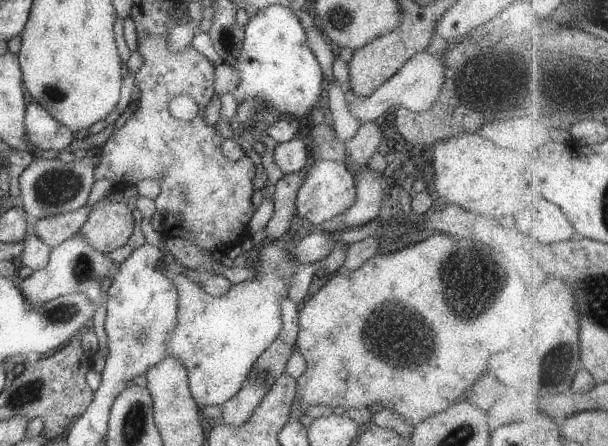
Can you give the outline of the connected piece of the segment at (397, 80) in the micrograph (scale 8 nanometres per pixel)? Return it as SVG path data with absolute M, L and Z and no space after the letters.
M426 51L413 54L391 78L387 78L383 84L379 84L371 94L365 97L355 96L351 92L347 64L336 55L331 64L331 70L333 77L340 84L349 114L357 118L361 124L376 120L391 106L399 106L409 112L424 112L436 106L439 88L443 84L443 70L445 70L443 55L428 54Z

